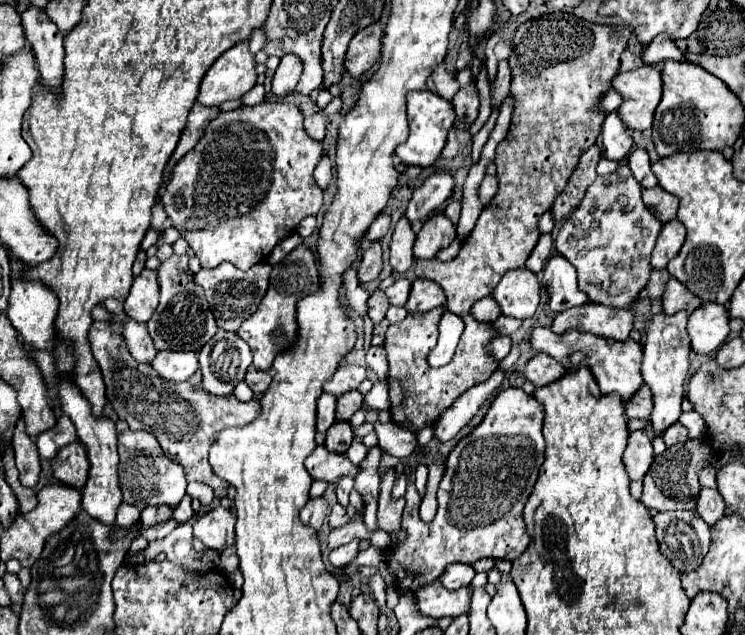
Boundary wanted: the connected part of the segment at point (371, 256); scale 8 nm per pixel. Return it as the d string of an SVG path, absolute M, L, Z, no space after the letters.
M378 241L370 243L370 247L362 255L362 267L358 267L360 283L374 281L382 271L382 247Z

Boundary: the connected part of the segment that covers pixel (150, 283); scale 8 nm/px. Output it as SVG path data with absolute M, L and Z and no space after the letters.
M144 269L130 287L130 293L124 303L124 313L138 323L146 323L152 311L158 307L158 297L160 293L158 293L156 271Z

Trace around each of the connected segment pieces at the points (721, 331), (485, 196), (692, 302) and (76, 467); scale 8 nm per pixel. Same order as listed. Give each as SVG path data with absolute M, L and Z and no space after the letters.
M704 303L688 317L690 347L698 355L708 355L716 351L728 337L728 311L724 305Z
M486 175L480 189L478 189L478 195L480 195L480 201L484 205L488 205L492 201L492 197L496 195L498 191L498 177L492 177L492 175Z
M674 277L666 285L666 293L664 293L662 301L664 301L664 313L666 315L674 315L678 311L690 311L692 313L698 305L702 305L702 299L698 299L696 295L692 295Z
M74 441L58 451L58 455L50 461L52 465L52 475L62 481L68 487L82 489L88 479L88 459L86 459L86 449L82 443Z

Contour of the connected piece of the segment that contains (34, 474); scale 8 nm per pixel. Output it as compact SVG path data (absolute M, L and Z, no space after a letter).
M22 419L16 423L16 431L12 437L12 449L16 455L16 467L20 471L20 483L24 487L36 487L38 475L40 475L40 457L36 443L30 435L24 431Z

